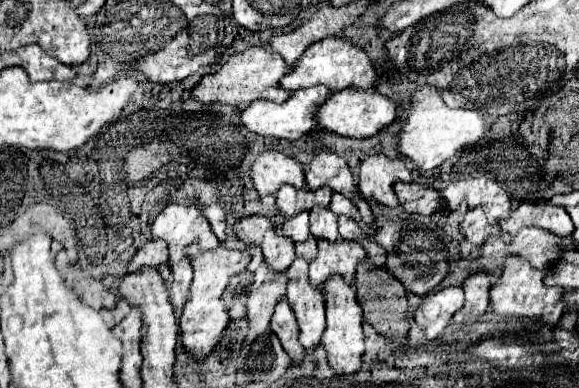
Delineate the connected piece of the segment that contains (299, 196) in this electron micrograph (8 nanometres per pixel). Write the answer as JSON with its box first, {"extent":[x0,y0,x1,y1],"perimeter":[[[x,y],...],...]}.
{"extent":[276,187,332,217],"perimeter":[[[280,187],[278,193],[276,193],[276,207],[292,217],[300,211],[310,211],[312,207],[316,205],[330,205],[330,197],[332,197],[332,191],[328,187],[320,187],[320,191],[310,191],[306,187],[302,189],[296,189],[296,187]]]}

